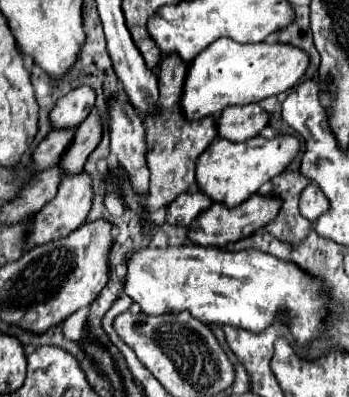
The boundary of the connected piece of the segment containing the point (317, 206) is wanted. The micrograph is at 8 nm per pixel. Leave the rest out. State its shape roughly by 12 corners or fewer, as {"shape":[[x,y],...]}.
{"shape":[[307,185],[301,193],[299,211],[305,219],[317,221],[329,211],[327,197]]}

